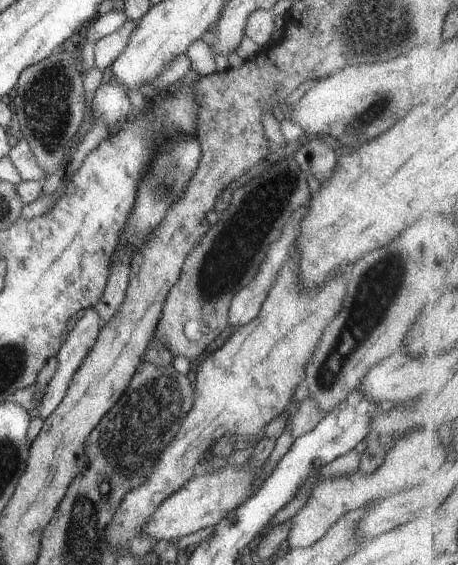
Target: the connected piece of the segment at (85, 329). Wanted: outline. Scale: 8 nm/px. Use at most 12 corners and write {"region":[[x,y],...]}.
{"region":[[94,306],[67,333],[58,368],[38,407],[43,420],[58,407],[95,344],[101,316]]}

